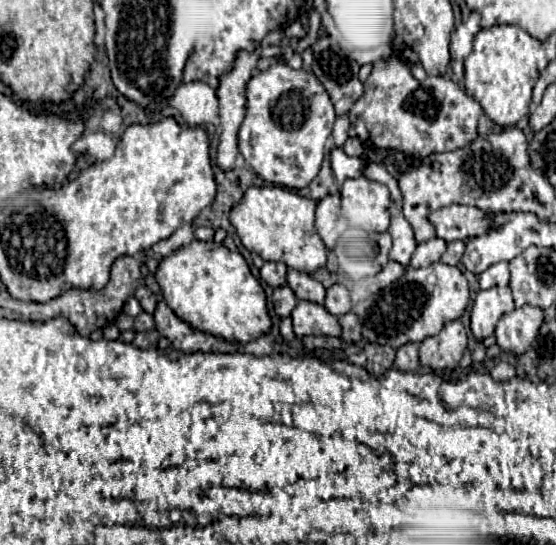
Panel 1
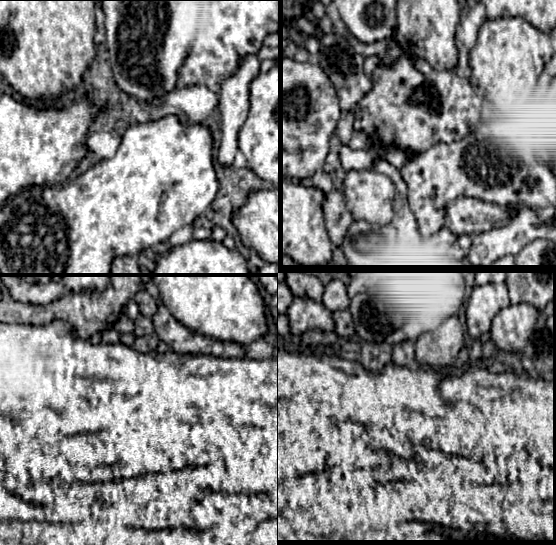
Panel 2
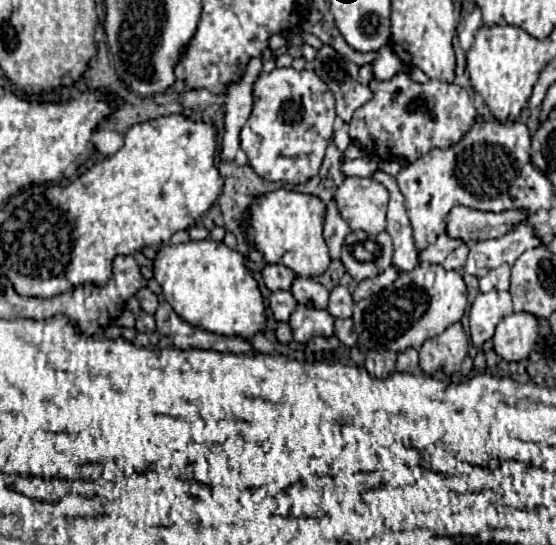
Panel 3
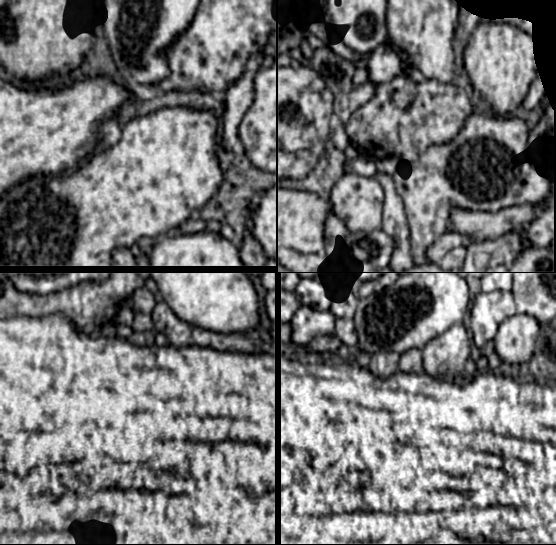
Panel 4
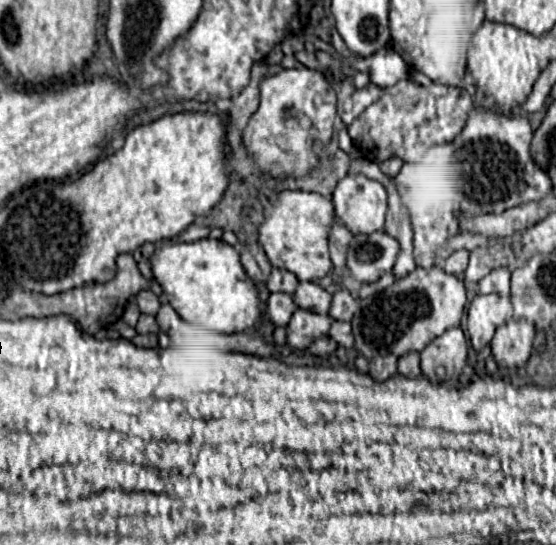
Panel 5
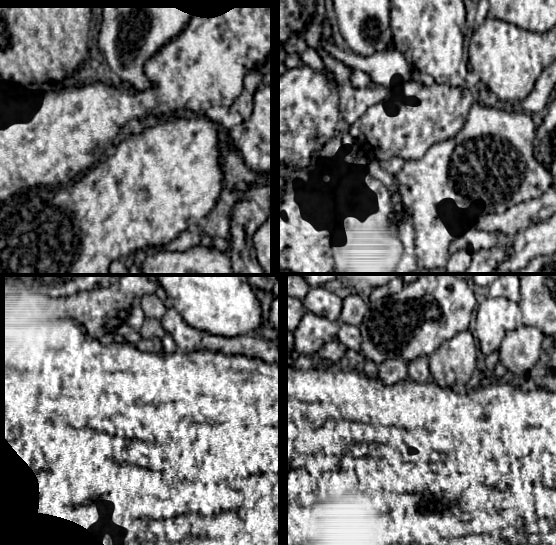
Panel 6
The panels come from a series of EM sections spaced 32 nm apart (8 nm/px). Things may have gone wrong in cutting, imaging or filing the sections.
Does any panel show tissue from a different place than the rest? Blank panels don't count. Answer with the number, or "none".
none

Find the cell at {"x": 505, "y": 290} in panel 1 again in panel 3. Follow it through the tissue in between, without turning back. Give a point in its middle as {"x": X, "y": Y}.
{"x": 490, "y": 308}

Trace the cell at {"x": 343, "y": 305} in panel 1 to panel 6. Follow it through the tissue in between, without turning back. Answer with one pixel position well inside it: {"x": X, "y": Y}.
{"x": 353, "y": 312}

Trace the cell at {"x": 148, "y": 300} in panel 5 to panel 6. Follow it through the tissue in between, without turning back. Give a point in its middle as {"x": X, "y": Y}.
{"x": 154, "y": 308}

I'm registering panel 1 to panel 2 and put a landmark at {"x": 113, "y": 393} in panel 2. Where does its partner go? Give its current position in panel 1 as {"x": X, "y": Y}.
{"x": 114, "y": 389}

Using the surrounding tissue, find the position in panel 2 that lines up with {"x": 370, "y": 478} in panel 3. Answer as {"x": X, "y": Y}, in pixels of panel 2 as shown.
{"x": 366, "y": 473}

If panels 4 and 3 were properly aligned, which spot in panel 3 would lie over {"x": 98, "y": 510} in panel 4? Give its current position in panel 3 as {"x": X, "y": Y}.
{"x": 102, "y": 511}

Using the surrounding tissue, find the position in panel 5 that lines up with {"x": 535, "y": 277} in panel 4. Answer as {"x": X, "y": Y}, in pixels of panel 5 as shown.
{"x": 533, "y": 278}

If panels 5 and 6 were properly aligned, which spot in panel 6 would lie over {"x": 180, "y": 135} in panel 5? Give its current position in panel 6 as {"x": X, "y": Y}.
{"x": 172, "y": 143}

